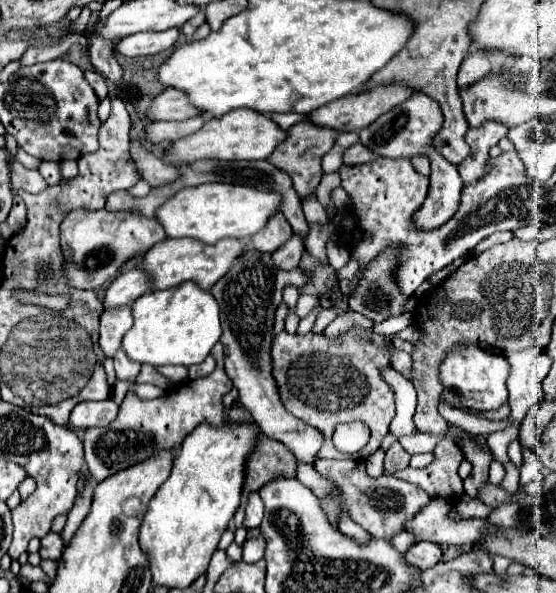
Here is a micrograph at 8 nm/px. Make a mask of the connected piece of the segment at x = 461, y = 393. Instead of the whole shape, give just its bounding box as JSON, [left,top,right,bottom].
[439,344,509,412]

